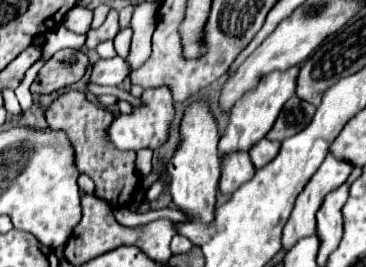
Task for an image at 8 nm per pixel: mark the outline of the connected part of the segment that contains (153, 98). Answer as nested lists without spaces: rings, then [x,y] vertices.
[[[167,87],[145,89],[141,99],[145,101],[145,107],[135,109],[131,115],[117,115],[115,121],[109,127],[109,137],[111,137],[111,141],[113,141],[113,145],[117,149],[131,149],[131,151],[139,151],[143,147],[157,149],[167,139],[169,123],[173,119],[173,97],[171,97],[171,91]]]

